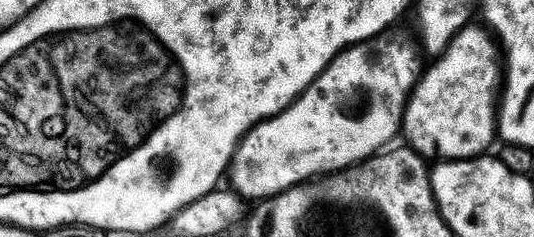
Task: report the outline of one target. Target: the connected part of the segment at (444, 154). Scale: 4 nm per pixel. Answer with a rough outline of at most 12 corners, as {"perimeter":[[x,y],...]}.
{"perimeter":[[464,26],[406,105],[427,160],[496,143],[500,51]]}

